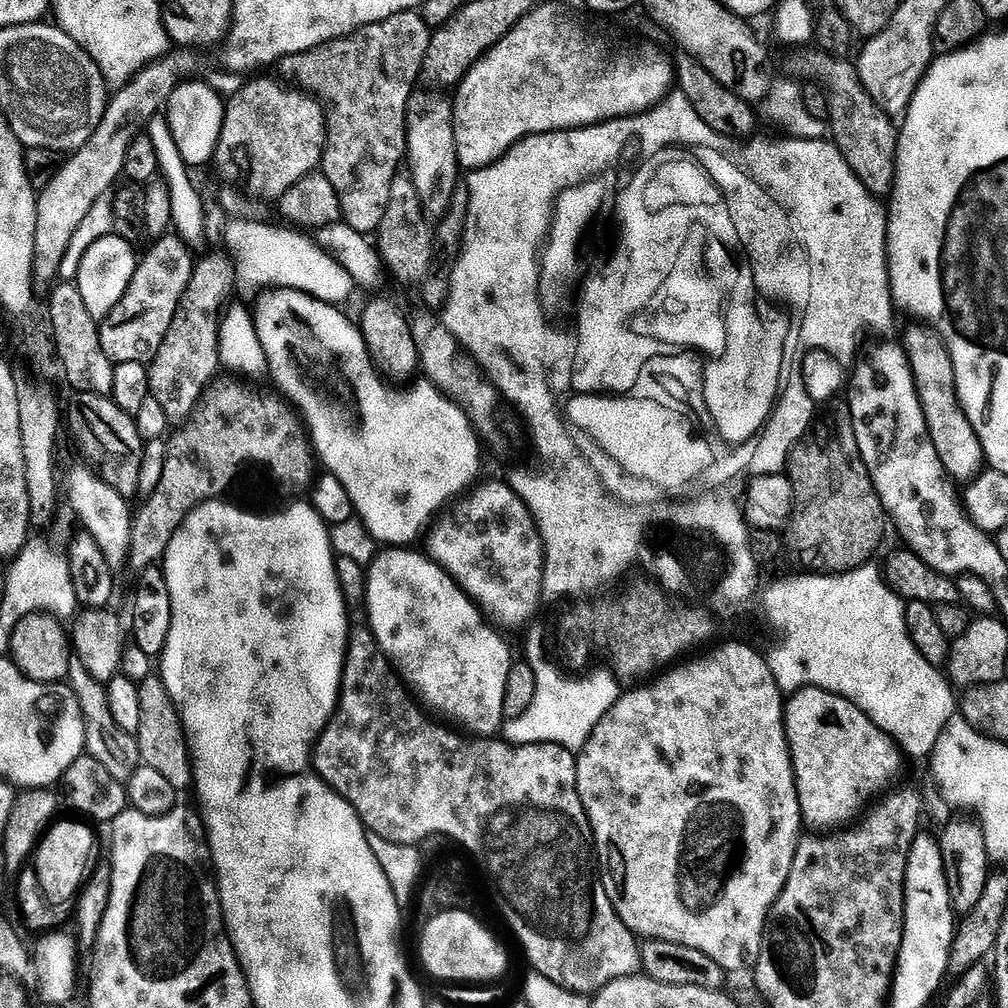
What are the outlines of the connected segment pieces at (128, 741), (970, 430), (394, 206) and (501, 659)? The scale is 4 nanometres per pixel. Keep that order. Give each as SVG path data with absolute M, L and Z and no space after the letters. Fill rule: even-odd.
M75 658L68 667L67 683L74 690L78 702L82 706L84 729L86 730L84 746L87 755L102 762L102 766L106 766L109 774L114 774L114 778L118 778L120 784L127 785L128 780L142 765L139 746L133 733L122 730L122 726L118 726L118 722L114 722L114 714L110 714L107 687L94 679L82 666L82 662Z
M916 326L908 333L903 333L902 345L912 366L913 378L916 379L920 393L922 410L926 414L926 426L930 438L934 442L934 450L938 450L938 458L942 458L942 466L949 477L961 485L967 486L985 471L986 461L982 442L960 405L960 396L956 392L956 375L952 365L952 353L949 352L943 339L926 326Z
M398 174L392 183L391 201L387 212L378 229L380 244L378 251L385 266L393 278L404 286L419 285L429 277L430 262L434 260L434 246L430 244L429 223L417 198L416 188L411 179L404 174Z
M389 547L366 568L372 633L397 673L424 695L423 703L429 709L437 708L441 717L449 716L444 718L477 737L495 737L505 723L506 678L514 657L503 640L487 628L485 617L460 585L427 555L408 551L412 550ZM492 666L500 670L500 686L492 684Z

